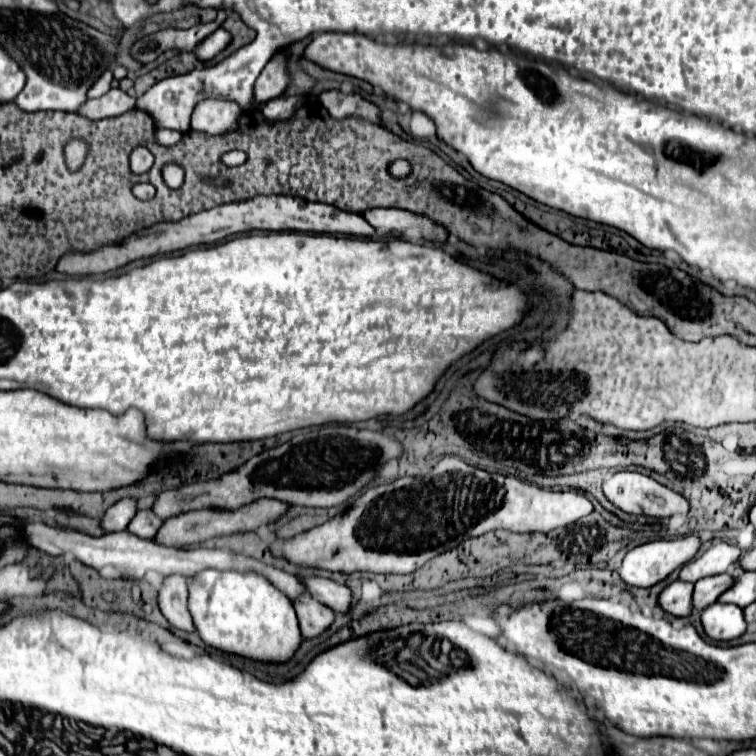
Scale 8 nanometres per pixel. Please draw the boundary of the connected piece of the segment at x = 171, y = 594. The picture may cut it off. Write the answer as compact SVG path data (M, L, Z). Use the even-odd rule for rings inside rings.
M170 576L164 578L158 594L160 610L170 622L170 626L184 630L184 632L194 632L194 622L188 612L188 584L186 578L182 576Z

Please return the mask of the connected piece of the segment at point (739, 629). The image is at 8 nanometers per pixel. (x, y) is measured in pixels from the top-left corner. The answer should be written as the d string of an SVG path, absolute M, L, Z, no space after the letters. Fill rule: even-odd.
M714 602L702 612L702 626L708 638L720 642L730 642L746 632L742 608L722 602Z

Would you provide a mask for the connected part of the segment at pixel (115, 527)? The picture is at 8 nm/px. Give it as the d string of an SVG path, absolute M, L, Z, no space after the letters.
M124 498L104 512L104 516L100 520L100 528L104 532L122 532L122 530L126 530L128 522L134 518L134 514L136 514L136 500Z

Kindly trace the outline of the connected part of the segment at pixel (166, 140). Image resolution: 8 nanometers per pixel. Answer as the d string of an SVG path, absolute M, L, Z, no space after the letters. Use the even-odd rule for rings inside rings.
M156 130L156 138L158 138L158 142L162 142L162 144L178 144L180 142L180 138L182 138L182 134L178 132L178 130Z

